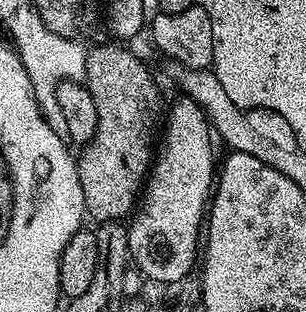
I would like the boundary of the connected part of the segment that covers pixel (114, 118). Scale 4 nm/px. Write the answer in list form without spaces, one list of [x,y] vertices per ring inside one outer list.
[[[112,43],[116,45],[100,45],[92,54],[87,54],[86,64],[84,65],[84,74],[86,76],[86,84],[90,95],[94,99],[94,107],[98,107],[98,131],[93,135],[91,141],[87,142],[83,146],[84,154],[79,154],[78,164],[80,166],[80,182],[82,183],[82,191],[84,192],[84,208],[86,210],[87,216],[92,217],[96,221],[120,221],[124,216],[127,218],[129,214],[137,208],[138,198],[142,193],[142,186],[145,184],[146,178],[152,168],[152,163],[154,160],[154,153],[152,149],[152,140],[157,140],[158,137],[158,122],[162,117],[162,109],[160,113],[160,89],[156,86],[156,81],[152,78],[152,73],[131,53],[128,49],[123,49],[123,44]]]

